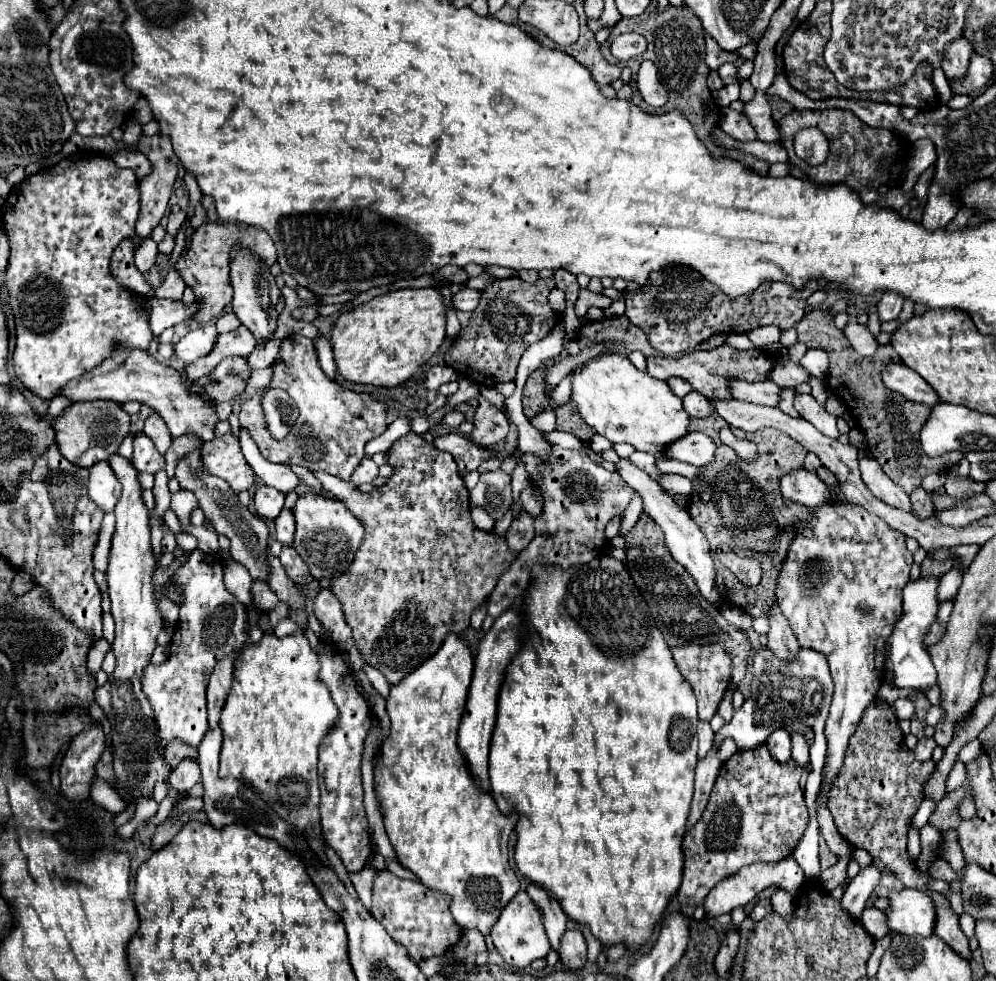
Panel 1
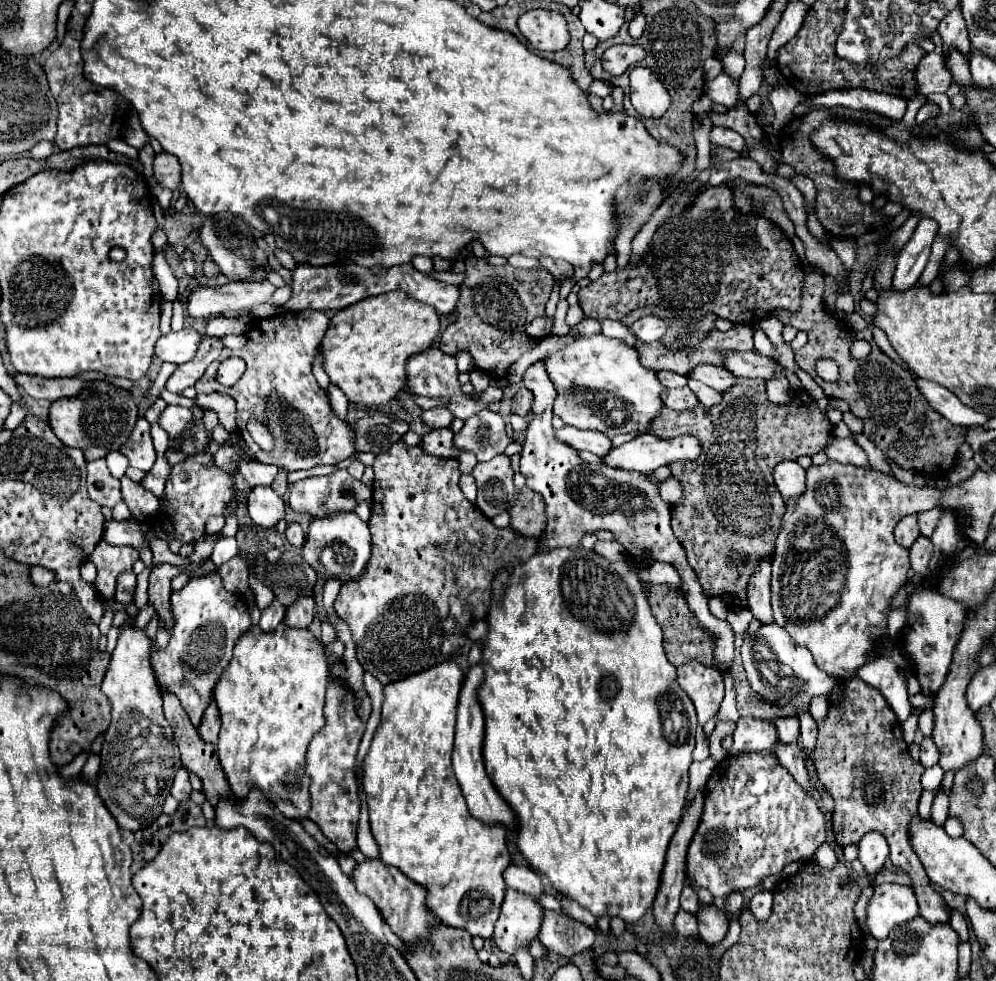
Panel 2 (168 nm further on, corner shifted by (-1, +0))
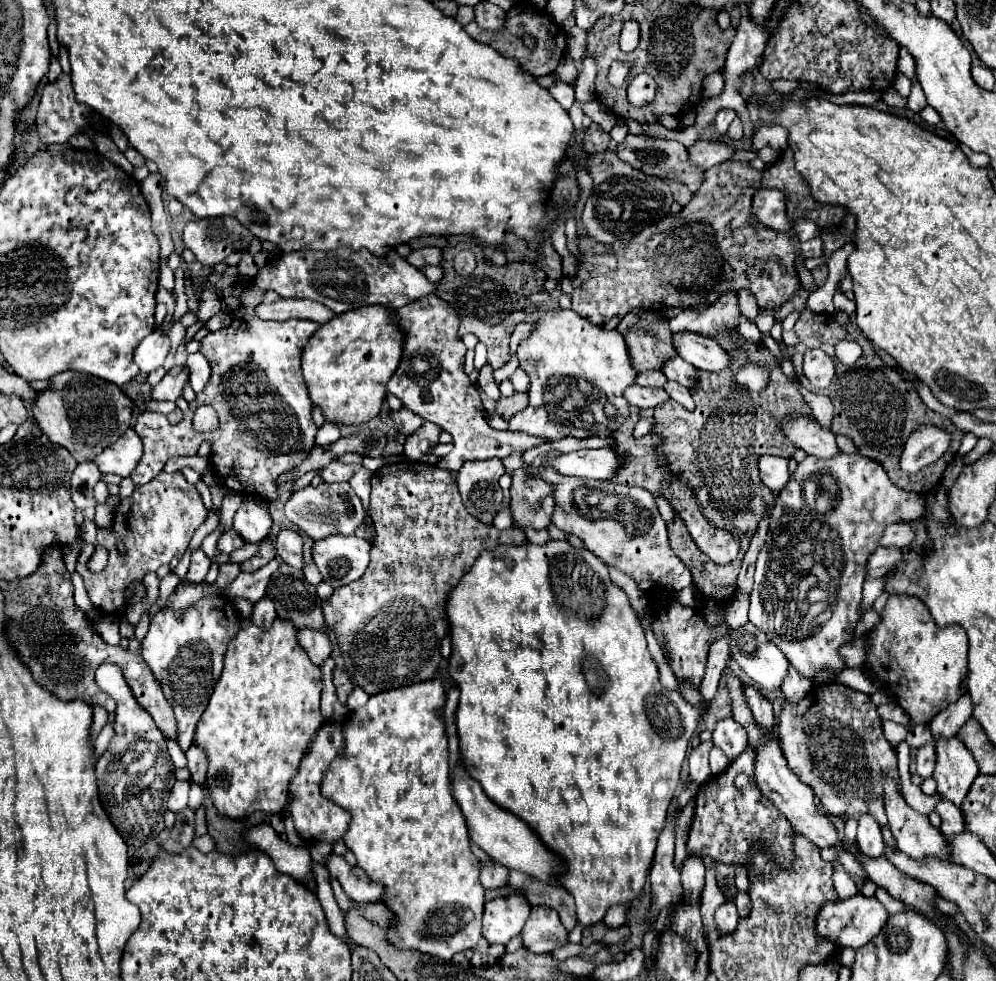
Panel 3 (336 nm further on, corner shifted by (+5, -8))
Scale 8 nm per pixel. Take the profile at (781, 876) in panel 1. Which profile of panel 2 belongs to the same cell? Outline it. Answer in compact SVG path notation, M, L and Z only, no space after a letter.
M734 891L734 893L728 893L726 895L726 901L724 901L724 909L728 913L740 913L744 907L744 895L740 891Z

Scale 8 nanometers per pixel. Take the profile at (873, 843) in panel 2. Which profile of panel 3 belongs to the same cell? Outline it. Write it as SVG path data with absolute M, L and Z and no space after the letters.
M872 815L858 817L858 849L868 857L882 857L884 855L884 839L880 833L880 825Z

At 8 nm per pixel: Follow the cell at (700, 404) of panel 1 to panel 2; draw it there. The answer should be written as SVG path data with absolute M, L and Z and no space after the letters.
M682 387L682 389L668 389L662 395L662 401L666 407L674 409L674 411L686 411L686 409L696 409L700 405L698 397L694 397L690 387Z

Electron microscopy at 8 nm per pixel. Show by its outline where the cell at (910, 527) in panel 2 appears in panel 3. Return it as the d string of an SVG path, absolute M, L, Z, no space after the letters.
M878 547L868 557L868 577L866 579L884 577L898 559L900 559L900 549L896 549L896 547Z

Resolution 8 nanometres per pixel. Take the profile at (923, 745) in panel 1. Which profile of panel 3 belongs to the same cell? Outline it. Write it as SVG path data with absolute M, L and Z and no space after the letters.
M926 743L924 747L918 749L918 755L916 755L916 767L918 767L918 775L920 777L932 777L932 771L934 771L934 765L936 765L936 751L934 751L934 743Z

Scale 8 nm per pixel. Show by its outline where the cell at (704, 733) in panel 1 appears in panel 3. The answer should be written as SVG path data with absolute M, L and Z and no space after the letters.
M704 741L696 749L692 749L692 753L688 757L690 777L694 779L694 783L698 787L712 777L712 771L710 771L710 765L708 765L708 753L710 753L710 749L712 749L712 741Z

